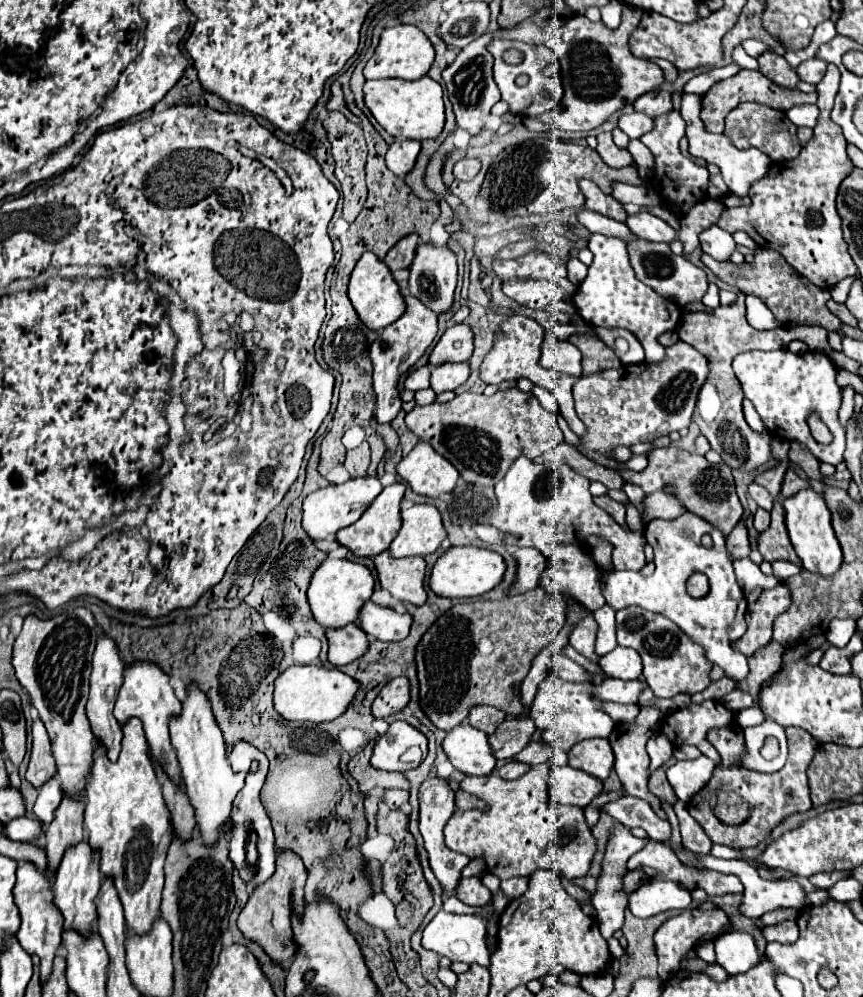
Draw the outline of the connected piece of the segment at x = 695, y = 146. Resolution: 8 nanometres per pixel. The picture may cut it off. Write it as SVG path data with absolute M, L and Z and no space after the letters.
M683 94L681 100L681 116L687 122L687 140L689 140L689 152L697 158L703 158L709 164L717 164L723 180L729 188L729 192L737 198L745 198L749 192L749 186L757 180L761 180L763 176L767 176L767 168L771 168L771 158L765 156L763 152L749 148L749 150L737 150L735 146L731 146L731 142L723 136L723 134L711 134L707 132L707 128L703 128L703 122L699 120L699 112L701 112L701 96L699 94Z

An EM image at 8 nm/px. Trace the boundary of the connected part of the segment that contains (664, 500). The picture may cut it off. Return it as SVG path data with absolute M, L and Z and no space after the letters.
M665 490L665 492L655 492L647 496L643 520L649 522L653 518L675 518L675 516L681 516L683 512L685 508L679 504L679 500Z

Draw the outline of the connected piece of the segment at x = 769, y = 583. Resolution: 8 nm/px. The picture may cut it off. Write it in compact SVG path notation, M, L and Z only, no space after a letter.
M741 558L735 560L735 576L739 580L739 586L743 588L745 596L749 596L755 588L761 590L769 590L773 588L779 580L775 580L775 576L767 576L759 570L759 566L755 562L751 562L751 558Z

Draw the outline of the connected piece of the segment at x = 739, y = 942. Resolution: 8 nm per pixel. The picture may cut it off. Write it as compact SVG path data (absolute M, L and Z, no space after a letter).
M729 932L715 940L717 964L721 964L727 974L743 974L761 962L757 954L753 936L747 932Z

